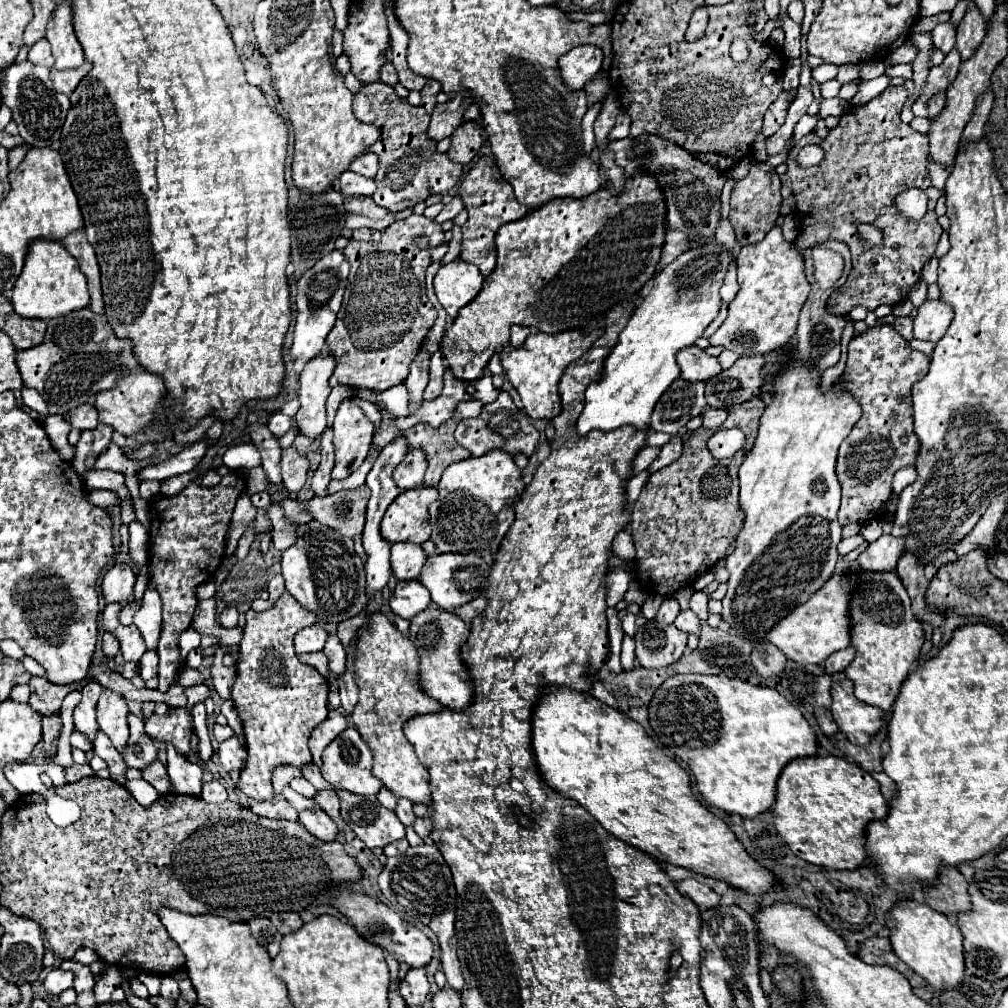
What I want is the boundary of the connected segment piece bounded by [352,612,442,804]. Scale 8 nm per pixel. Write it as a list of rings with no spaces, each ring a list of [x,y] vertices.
[[[374,612],[356,640],[354,652],[354,672],[356,672],[356,686],[360,690],[358,704],[352,714],[354,728],[360,732],[362,740],[368,744],[374,756],[374,776],[382,780],[382,784],[396,796],[408,798],[412,802],[430,802],[430,782],[428,770],[418,760],[412,744],[406,740],[402,726],[406,720],[414,718],[416,714],[438,712],[442,706],[434,702],[434,698],[426,696],[416,684],[416,666],[418,656],[416,648],[392,620],[382,614]]]

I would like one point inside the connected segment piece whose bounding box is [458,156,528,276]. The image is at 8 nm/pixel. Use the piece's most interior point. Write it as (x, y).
(489, 199)

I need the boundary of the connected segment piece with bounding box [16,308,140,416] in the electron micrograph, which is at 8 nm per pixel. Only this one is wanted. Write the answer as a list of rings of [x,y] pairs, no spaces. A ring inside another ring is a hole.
[[[90,308],[48,320],[44,342],[18,352],[16,364],[24,386],[38,390],[46,400],[48,416],[66,414],[80,404],[94,404],[94,396],[102,390],[114,388],[122,372],[140,370],[130,342],[114,338],[106,316],[94,314]]]

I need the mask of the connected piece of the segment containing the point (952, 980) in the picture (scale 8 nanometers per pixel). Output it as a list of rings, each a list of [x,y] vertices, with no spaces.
[[[900,900],[886,916],[890,942],[896,956],[920,974],[932,988],[952,990],[964,978],[962,932],[944,914],[914,900]]]

